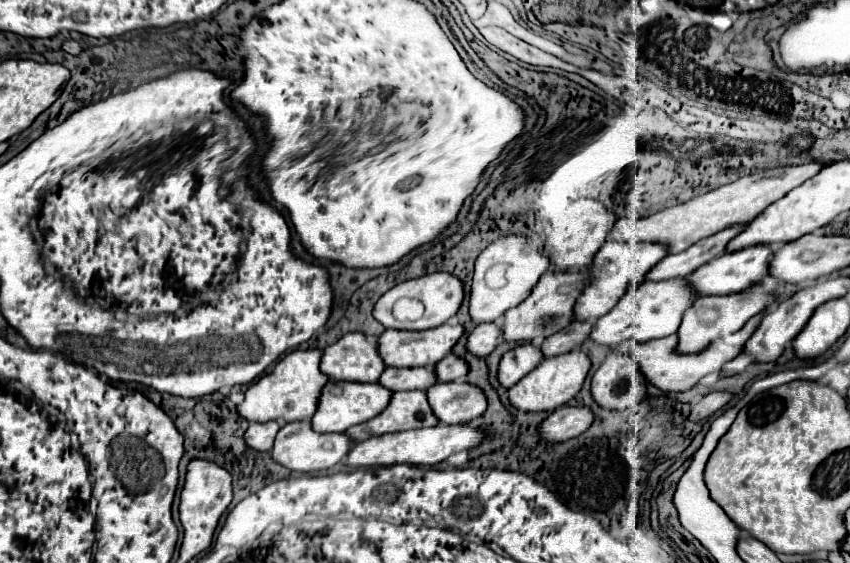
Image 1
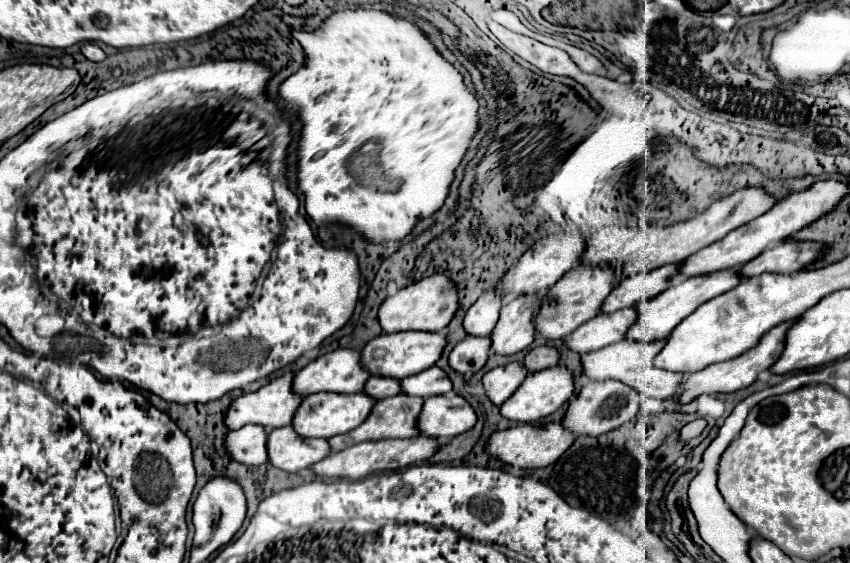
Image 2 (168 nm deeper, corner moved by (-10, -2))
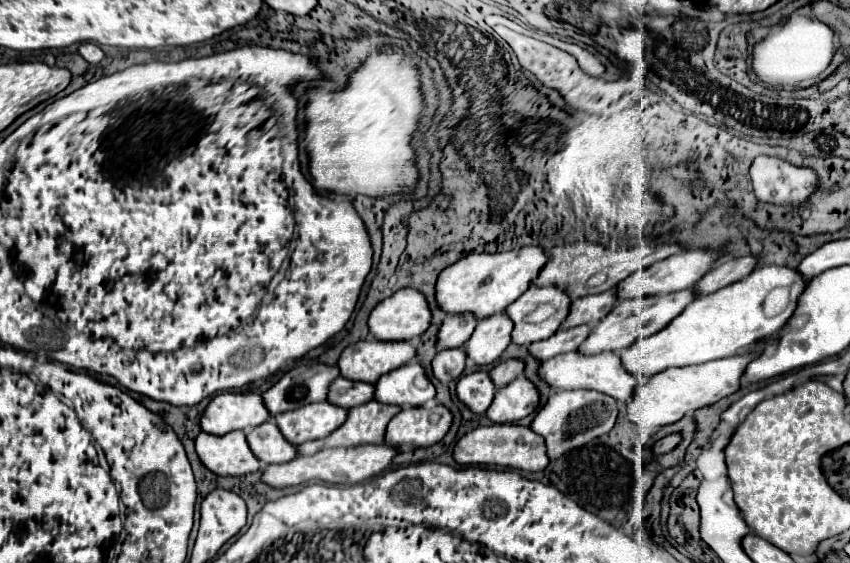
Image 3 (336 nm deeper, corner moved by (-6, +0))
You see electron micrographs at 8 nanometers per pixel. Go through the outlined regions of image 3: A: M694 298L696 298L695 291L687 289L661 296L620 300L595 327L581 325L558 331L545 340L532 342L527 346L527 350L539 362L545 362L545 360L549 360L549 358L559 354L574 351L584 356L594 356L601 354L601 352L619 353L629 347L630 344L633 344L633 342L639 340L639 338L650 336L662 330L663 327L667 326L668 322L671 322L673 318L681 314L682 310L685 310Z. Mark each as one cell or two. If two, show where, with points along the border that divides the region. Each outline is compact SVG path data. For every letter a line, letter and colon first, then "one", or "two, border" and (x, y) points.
A: two, border (592, 327), (588, 336), (576, 348), (576, 351)

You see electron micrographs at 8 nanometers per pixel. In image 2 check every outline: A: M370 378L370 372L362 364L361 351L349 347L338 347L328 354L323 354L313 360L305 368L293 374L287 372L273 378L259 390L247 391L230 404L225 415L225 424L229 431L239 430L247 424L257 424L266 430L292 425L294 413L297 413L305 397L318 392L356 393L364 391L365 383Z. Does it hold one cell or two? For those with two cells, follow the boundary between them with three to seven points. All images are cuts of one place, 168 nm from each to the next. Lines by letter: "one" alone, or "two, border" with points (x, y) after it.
A: two, border (295, 374), (292, 386), (302, 395), (306, 396)

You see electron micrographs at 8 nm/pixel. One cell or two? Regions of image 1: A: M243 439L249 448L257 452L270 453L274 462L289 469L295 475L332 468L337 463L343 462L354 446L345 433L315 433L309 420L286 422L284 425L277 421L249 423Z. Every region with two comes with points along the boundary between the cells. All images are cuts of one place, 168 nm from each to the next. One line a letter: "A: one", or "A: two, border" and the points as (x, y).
A: two, border (282, 425), (275, 432), (270, 452)

